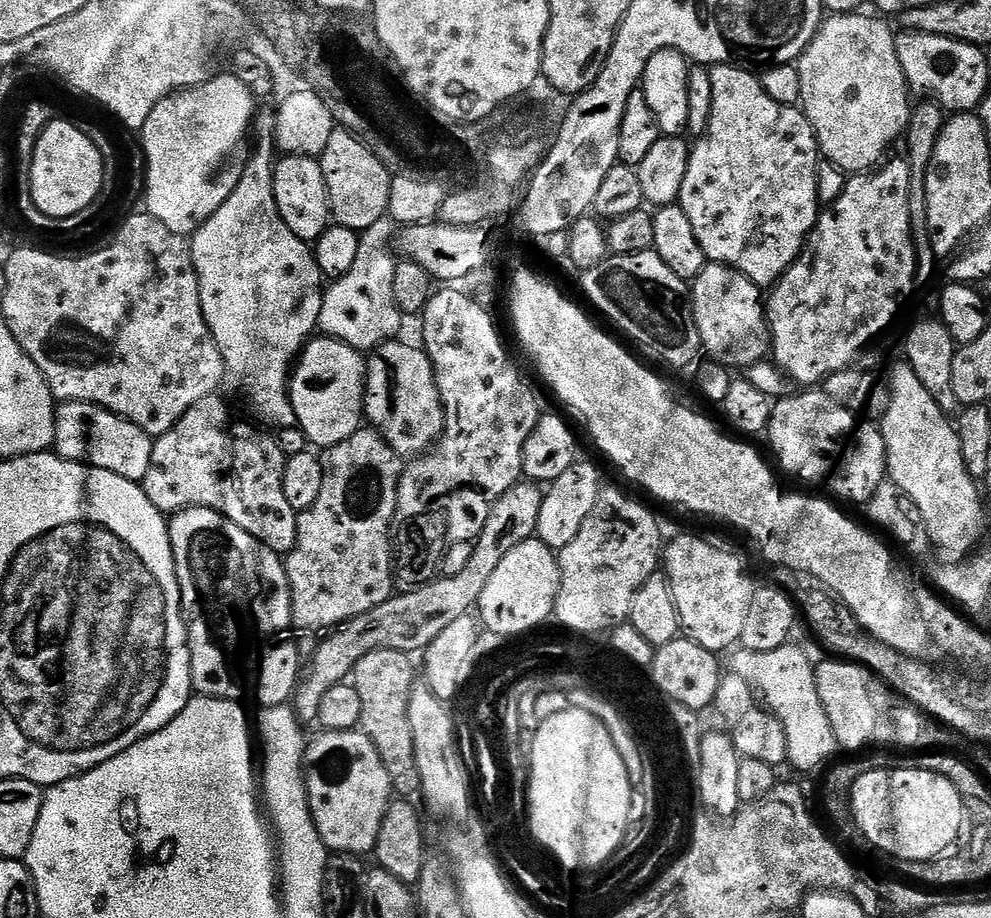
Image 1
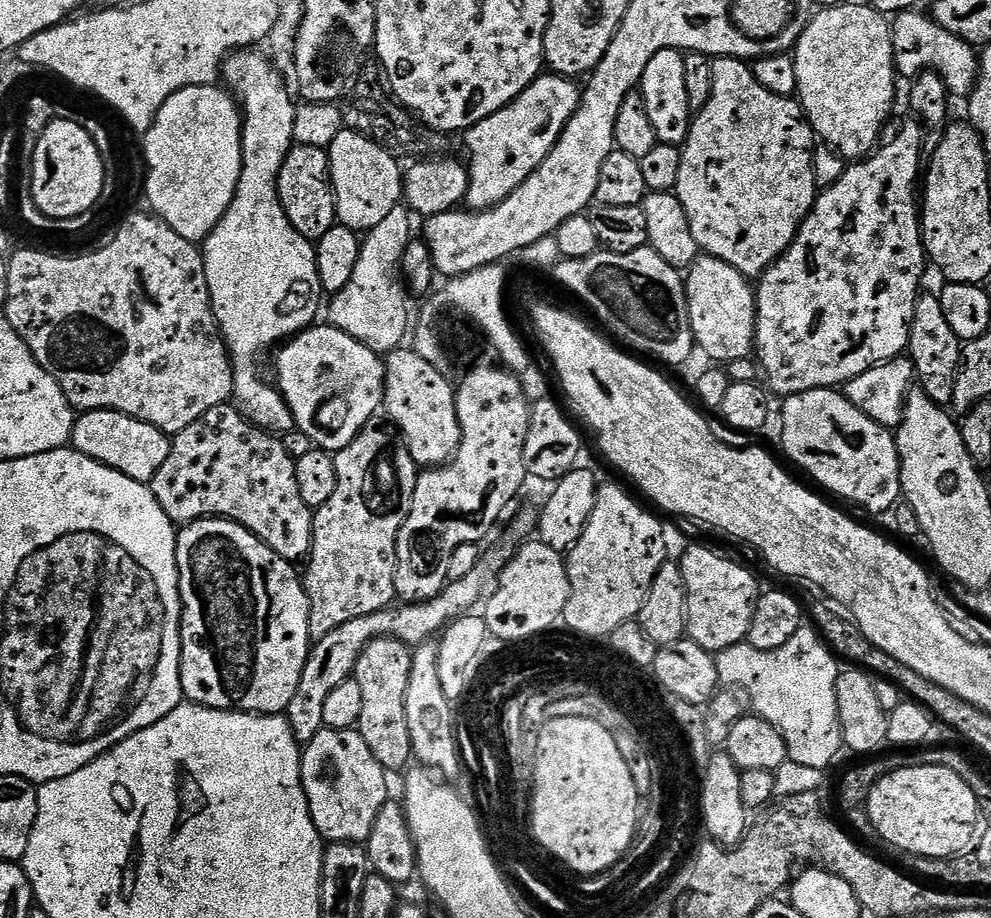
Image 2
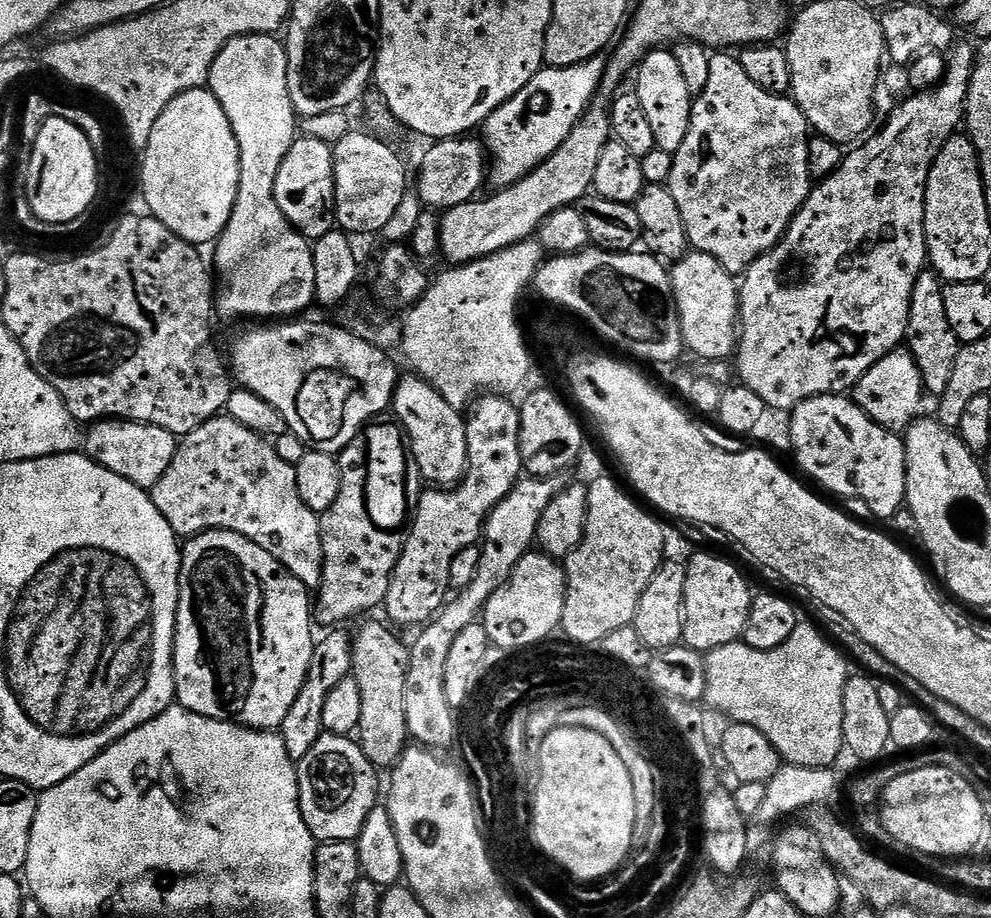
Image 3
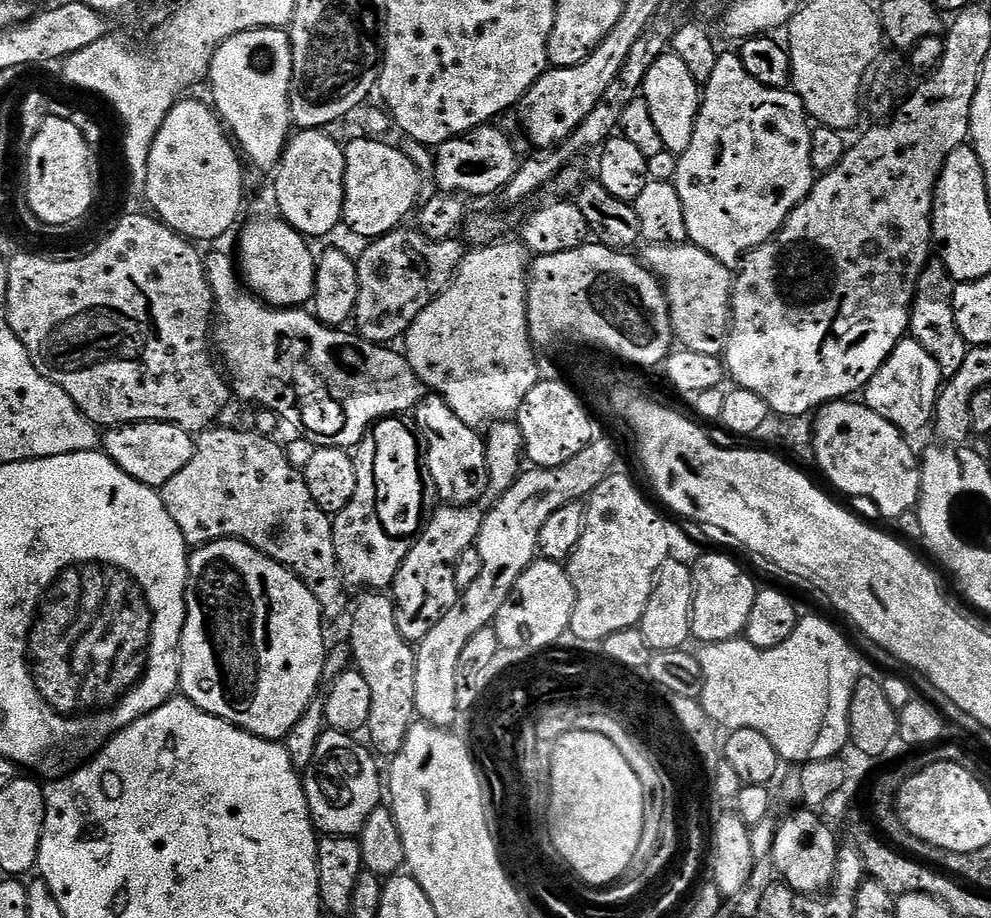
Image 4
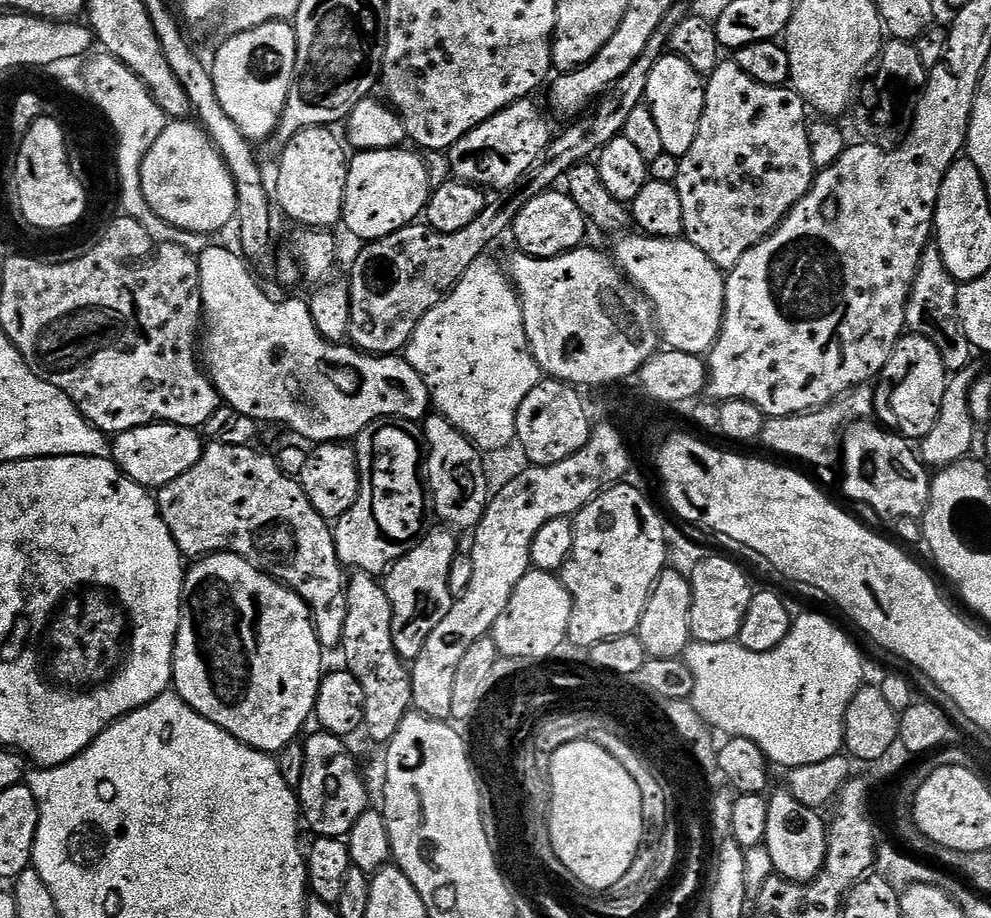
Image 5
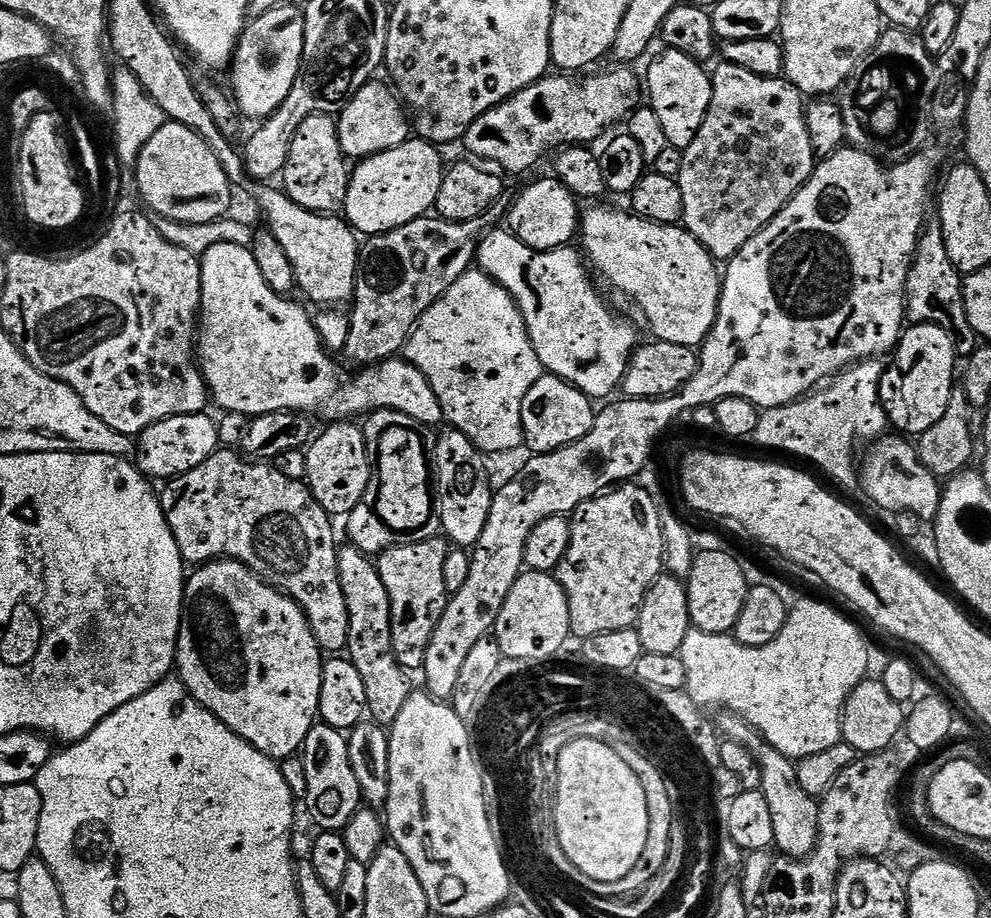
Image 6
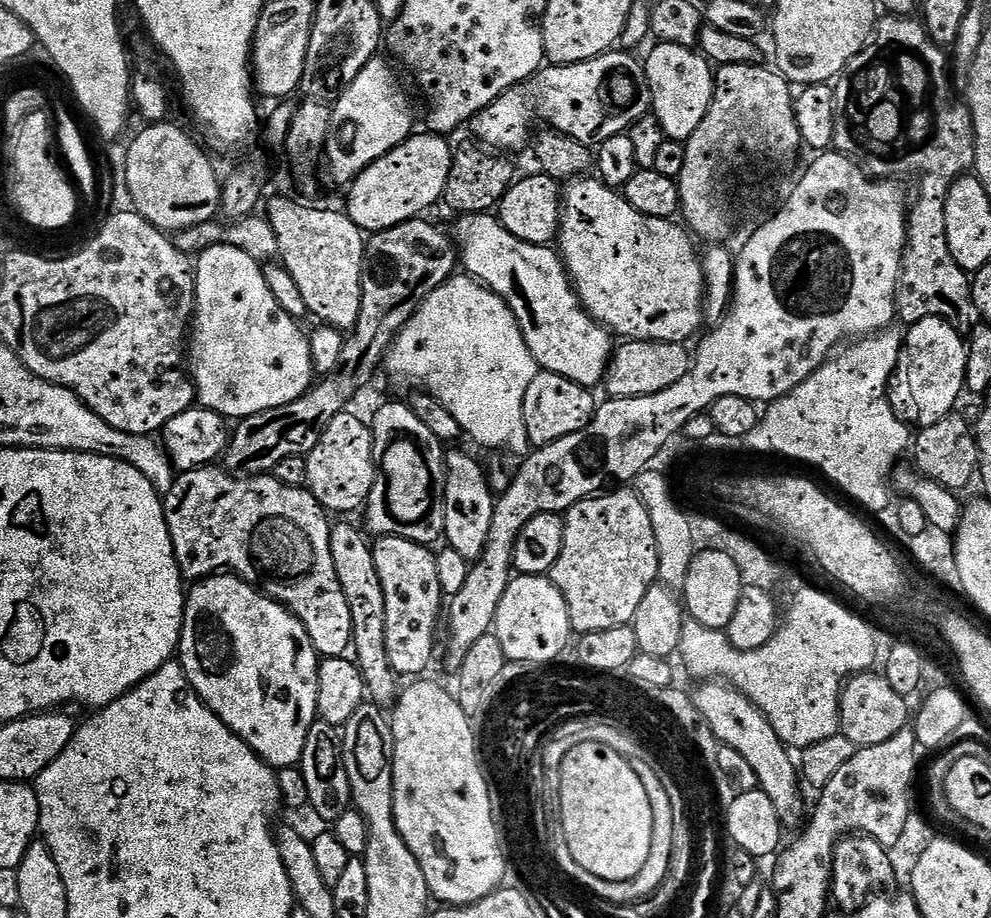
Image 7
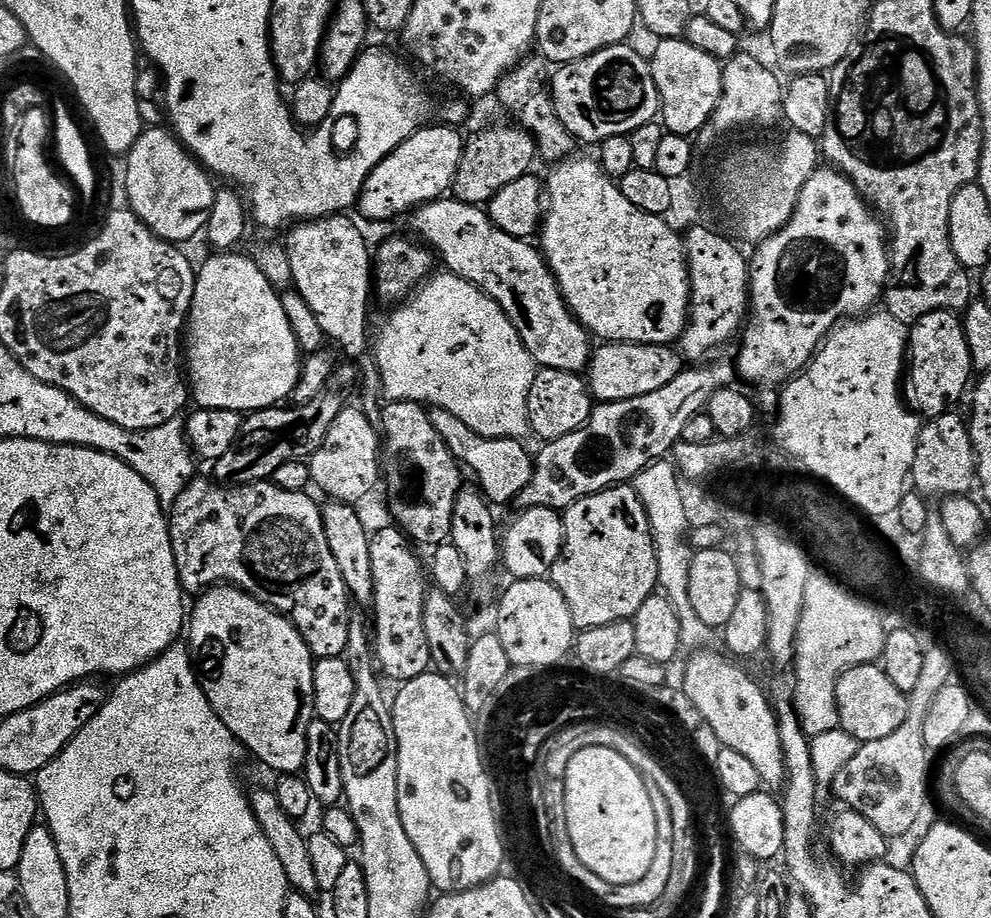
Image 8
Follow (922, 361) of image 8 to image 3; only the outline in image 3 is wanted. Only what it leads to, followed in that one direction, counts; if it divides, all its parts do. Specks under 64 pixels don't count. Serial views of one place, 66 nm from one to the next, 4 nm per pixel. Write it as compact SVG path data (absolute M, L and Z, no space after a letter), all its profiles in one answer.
M897 350L886 354L877 364L870 366L866 374L855 386L854 399L857 406L864 411L878 426L886 430L903 434L921 415L920 407L924 404L926 389L924 378L920 373L918 362L911 351Z

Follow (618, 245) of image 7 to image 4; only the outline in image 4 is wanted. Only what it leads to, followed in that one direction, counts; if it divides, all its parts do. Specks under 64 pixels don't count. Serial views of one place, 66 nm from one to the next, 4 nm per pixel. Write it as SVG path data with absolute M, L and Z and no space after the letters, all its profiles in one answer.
M648 244L644 264L664 283L666 302L672 311L672 331L684 348L698 354L720 356L732 322L733 273L706 250L687 244Z

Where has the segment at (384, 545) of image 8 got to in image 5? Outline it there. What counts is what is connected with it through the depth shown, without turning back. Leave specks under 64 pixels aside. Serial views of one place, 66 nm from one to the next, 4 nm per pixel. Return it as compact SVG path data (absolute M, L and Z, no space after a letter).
M428 532L408 549L405 556L401 556L387 569L388 580L385 579L383 585L392 603L392 637L396 652L406 662L414 661L418 654L422 654L422 646L426 644L426 638L430 638L430 630L434 630L434 626L446 618L444 608L452 608L454 603L450 572L458 545L457 533L452 532Z

